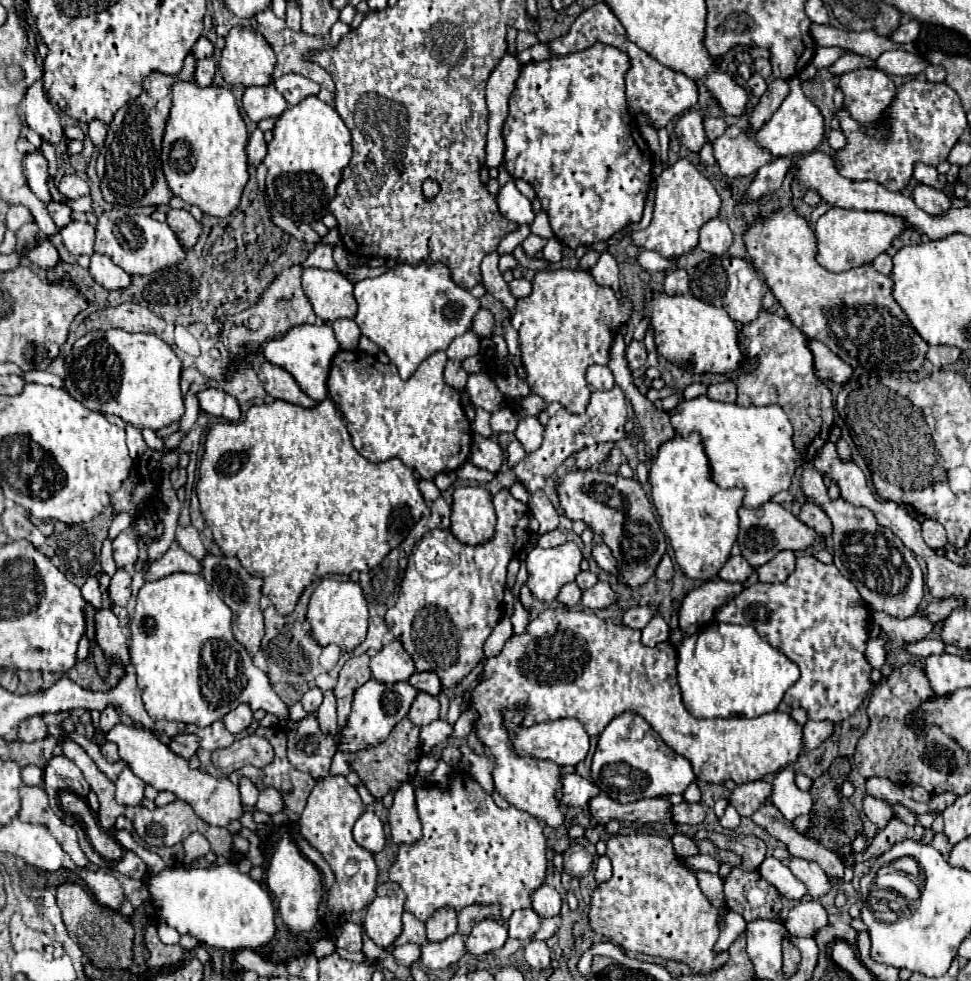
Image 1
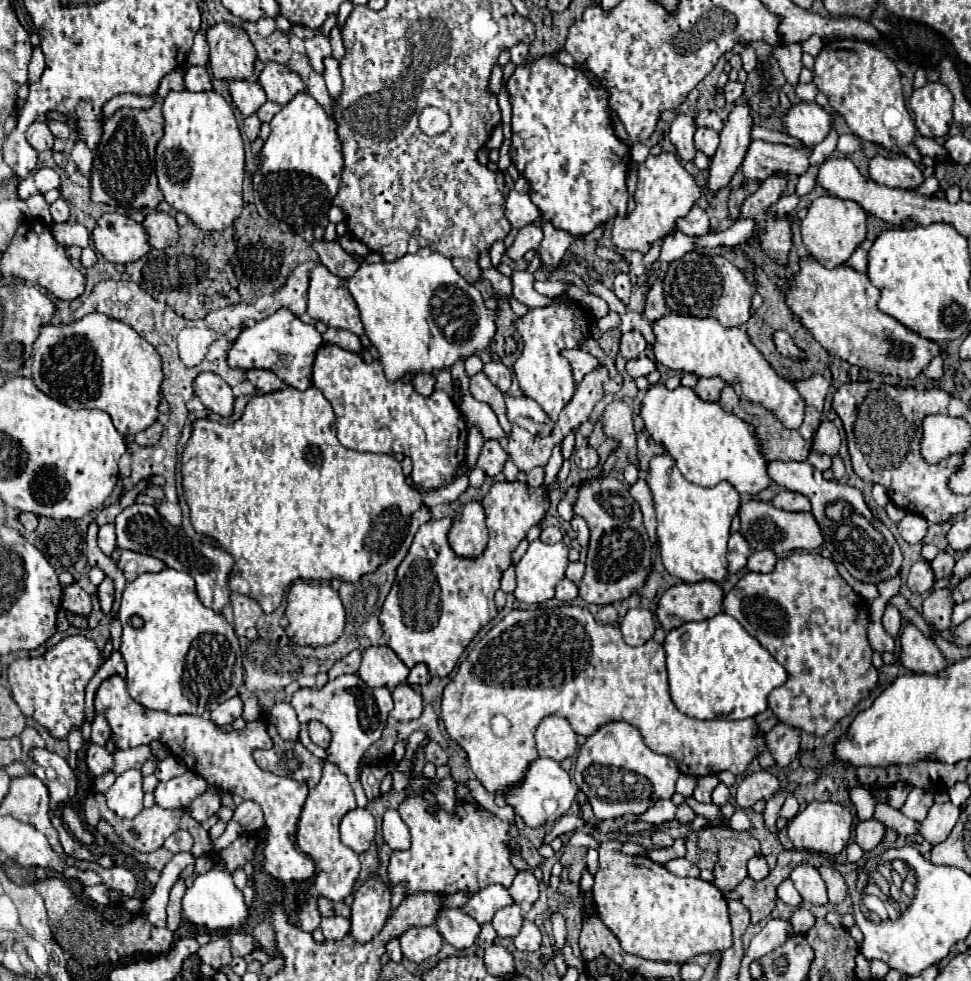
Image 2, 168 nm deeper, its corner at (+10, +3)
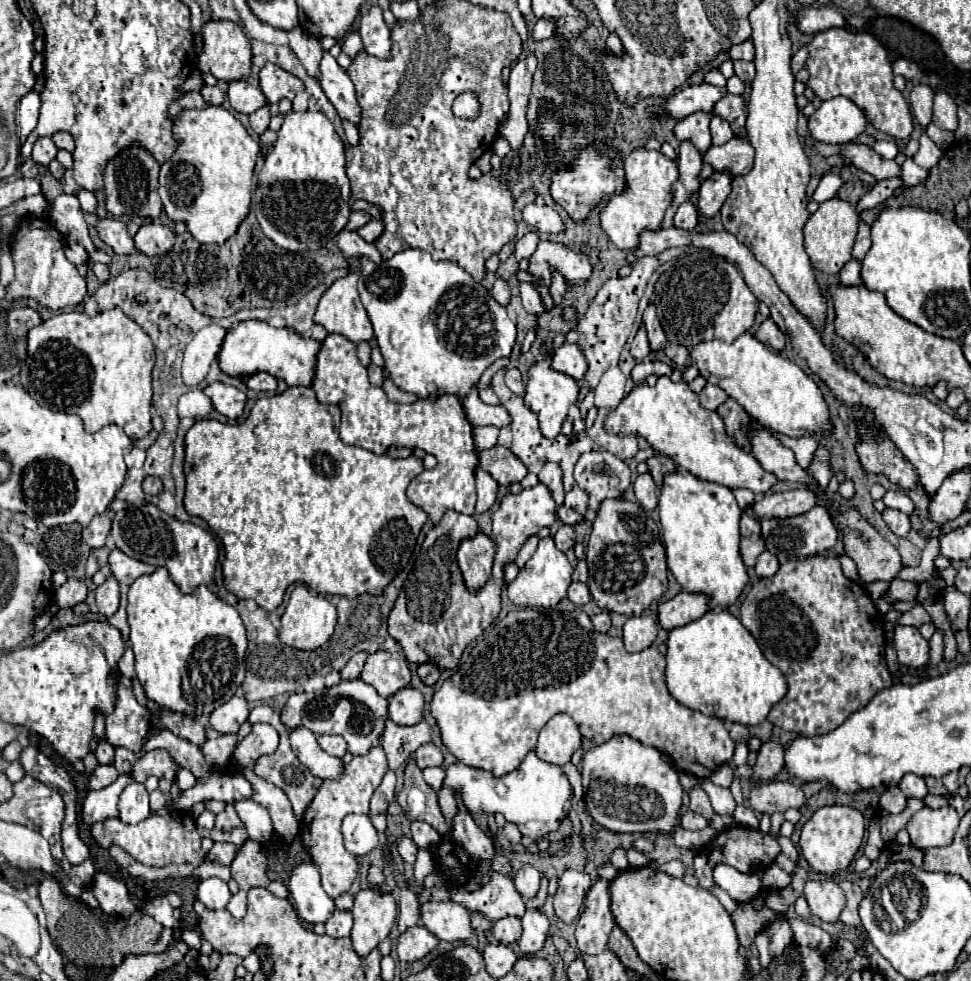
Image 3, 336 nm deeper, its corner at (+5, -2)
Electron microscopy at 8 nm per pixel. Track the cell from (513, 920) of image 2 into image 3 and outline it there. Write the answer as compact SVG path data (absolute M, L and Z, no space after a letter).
M503 917L503 919L495 921L493 937L503 945L511 945L511 943L519 941L521 939L521 919L519 917Z

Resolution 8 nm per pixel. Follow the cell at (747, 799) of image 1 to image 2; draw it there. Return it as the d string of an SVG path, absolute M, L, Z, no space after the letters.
M758 770L748 774L736 788L736 804L740 808L750 808L754 806L754 802L758 800L770 800L778 790L782 788L782 782L766 772L766 770Z

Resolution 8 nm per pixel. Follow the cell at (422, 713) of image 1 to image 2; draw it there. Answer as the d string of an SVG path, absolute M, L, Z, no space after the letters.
M406 682L398 684L392 692L394 698L394 710L390 712L390 716L398 722L410 722L416 720L422 714L422 696Z

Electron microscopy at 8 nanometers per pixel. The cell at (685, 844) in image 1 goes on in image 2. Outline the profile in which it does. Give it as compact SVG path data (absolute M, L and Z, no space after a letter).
M654 832L650 838L652 838L652 844L658 848L670 848L674 844L674 838L668 832Z

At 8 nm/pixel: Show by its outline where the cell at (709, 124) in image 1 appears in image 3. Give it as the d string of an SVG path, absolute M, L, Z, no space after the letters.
M711 115L711 135L713 135L713 145L723 145L735 137L729 121L721 119L719 115Z

